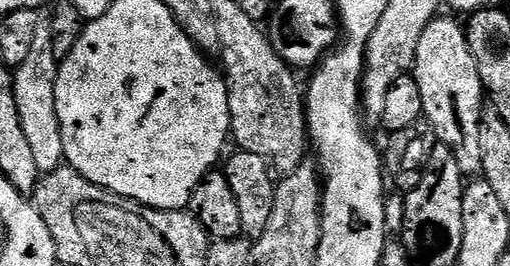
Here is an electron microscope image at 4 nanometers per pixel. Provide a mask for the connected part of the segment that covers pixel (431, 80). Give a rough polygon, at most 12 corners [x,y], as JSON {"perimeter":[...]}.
{"perimeter":[[438,17],[411,72],[424,122],[482,174],[483,88],[465,27]]}

